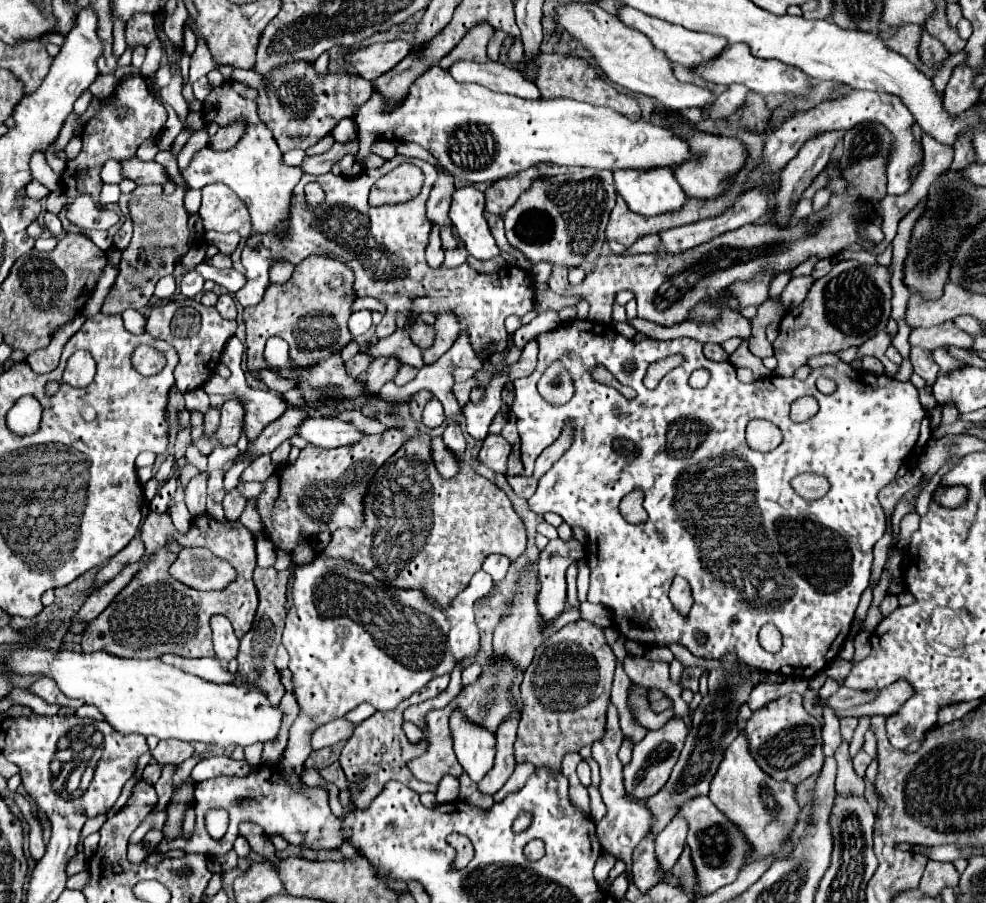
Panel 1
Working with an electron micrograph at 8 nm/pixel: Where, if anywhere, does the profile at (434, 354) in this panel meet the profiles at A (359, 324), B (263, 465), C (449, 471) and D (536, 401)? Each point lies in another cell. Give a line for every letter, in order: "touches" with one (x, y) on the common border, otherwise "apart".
A: apart
B: apart
C: apart
D: apart

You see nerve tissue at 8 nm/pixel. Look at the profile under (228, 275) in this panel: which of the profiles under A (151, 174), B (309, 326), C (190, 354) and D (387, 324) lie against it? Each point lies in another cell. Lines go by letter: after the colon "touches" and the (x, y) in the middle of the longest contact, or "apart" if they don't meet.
A: apart
B: apart
C: apart
D: touches (244, 284)

